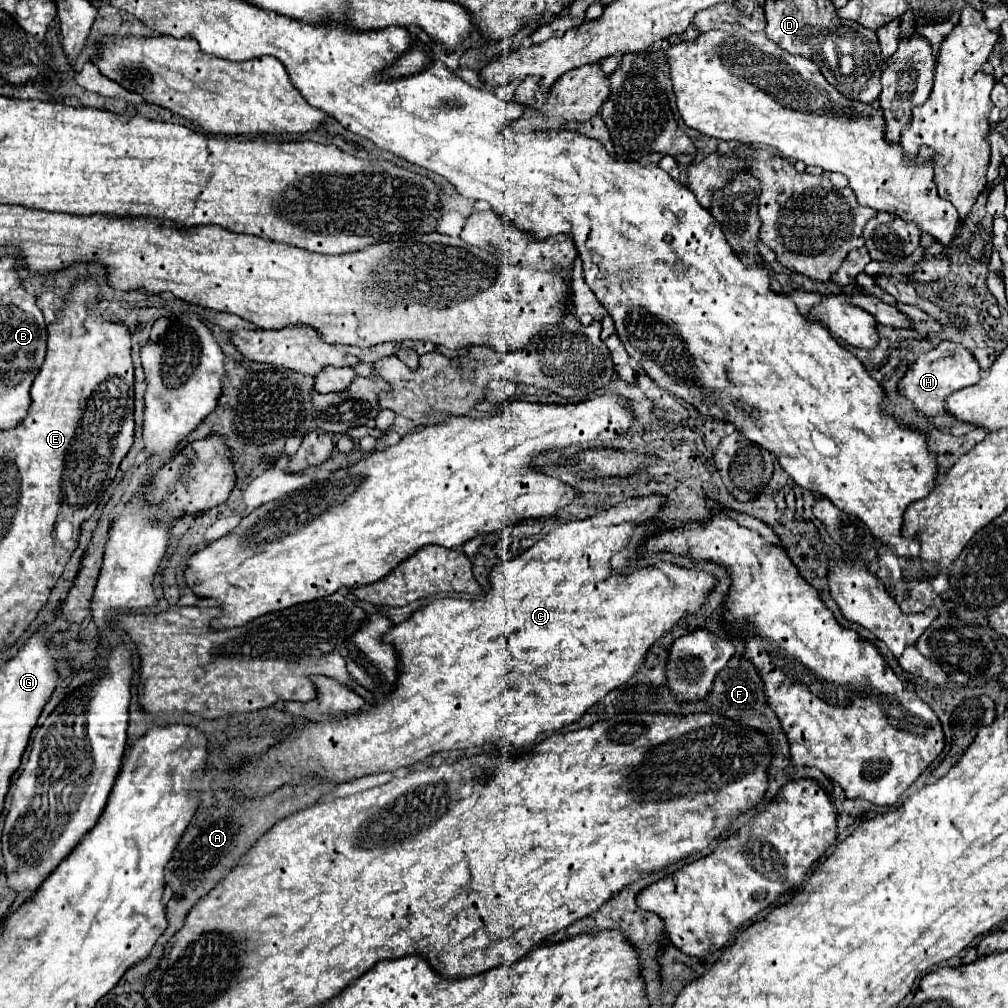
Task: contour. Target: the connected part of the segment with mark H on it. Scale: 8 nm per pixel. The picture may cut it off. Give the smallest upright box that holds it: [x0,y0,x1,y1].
[897,342,980,436]

